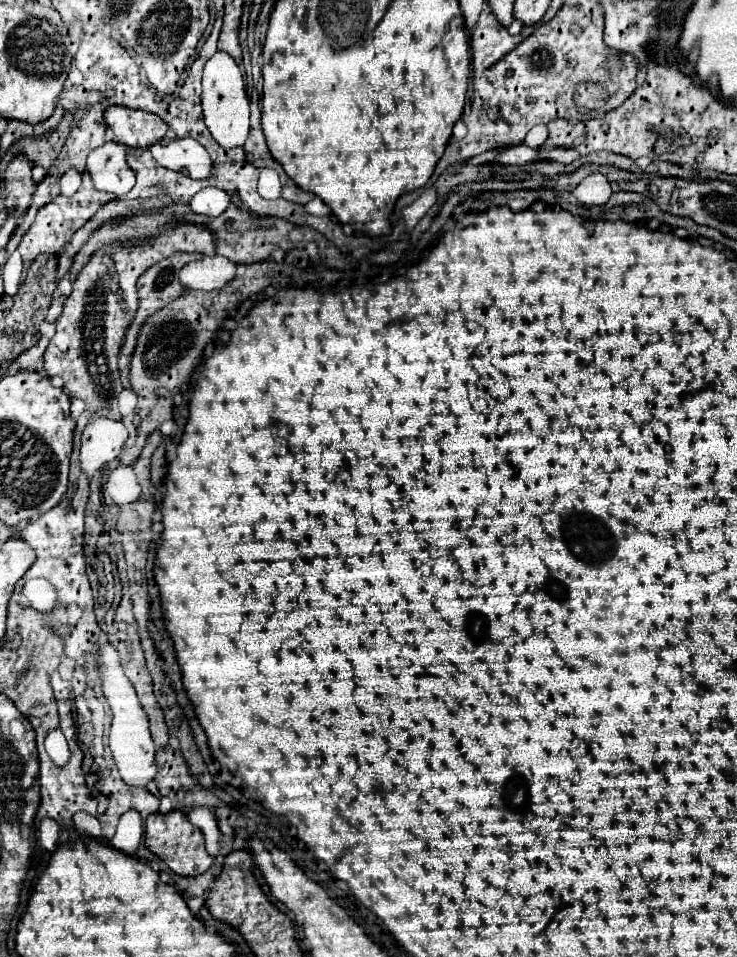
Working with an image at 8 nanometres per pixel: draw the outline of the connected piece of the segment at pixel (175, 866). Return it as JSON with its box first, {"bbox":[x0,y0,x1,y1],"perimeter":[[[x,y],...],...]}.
{"bbox":[145,811,213,877],"perimeter":[[[171,811],[167,815],[149,815],[145,821],[145,847],[159,859],[163,859],[173,873],[183,877],[201,875],[213,863],[213,857],[205,851],[203,833],[187,821],[187,815],[183,811]]]}

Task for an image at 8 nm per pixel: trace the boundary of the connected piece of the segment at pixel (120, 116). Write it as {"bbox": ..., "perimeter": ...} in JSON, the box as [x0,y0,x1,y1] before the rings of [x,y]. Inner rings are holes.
{"bbox":[105,105,169,147],"perimeter":[[[123,105],[109,107],[105,121],[113,133],[113,141],[127,147],[151,147],[161,141],[169,129],[161,117]]]}

